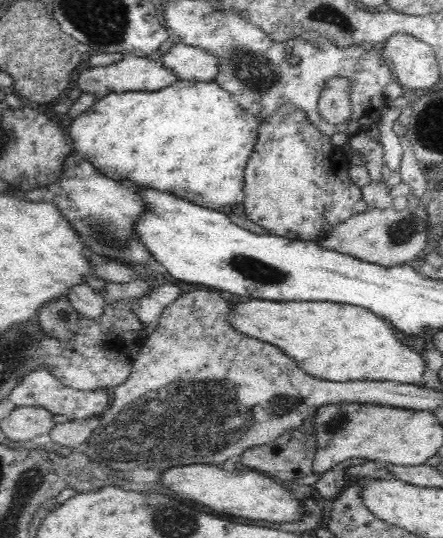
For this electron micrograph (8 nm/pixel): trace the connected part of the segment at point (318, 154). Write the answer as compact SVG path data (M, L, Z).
M284 105L275 114L259 125L258 139L251 160L245 168L244 200L241 214L251 222L266 228L271 235L284 236L300 241L318 241L327 236L337 225L343 224L349 217L365 212L368 204L363 199L361 189L351 184L347 174L349 154L331 144L329 136L319 132L301 109L293 105Z

